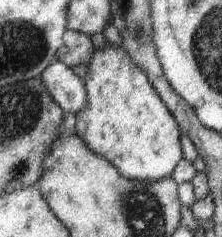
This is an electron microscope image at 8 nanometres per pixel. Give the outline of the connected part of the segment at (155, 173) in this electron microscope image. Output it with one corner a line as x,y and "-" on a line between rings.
108,43
103,50
94,50
87,64
87,78
84,80
87,90
87,104
77,112
76,136
97,156
117,168
117,172
135,182
157,182
172,176
175,167
183,159
180,142
181,131
175,118
155,92
147,76
133,63
123,48

